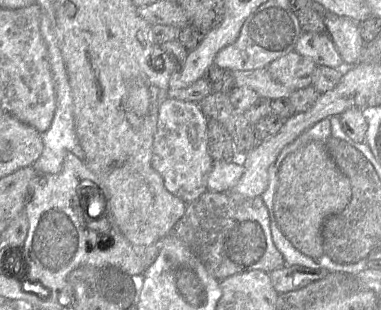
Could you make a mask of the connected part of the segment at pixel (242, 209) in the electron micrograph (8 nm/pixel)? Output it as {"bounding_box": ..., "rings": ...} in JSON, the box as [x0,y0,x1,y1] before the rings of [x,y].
{"bounding_box":[172,191,286,281],"rings":[[[206,191],[187,204],[172,234],[186,243],[219,281],[250,270],[269,273],[286,265],[273,242],[269,213],[260,196],[247,198],[231,192]]]}

